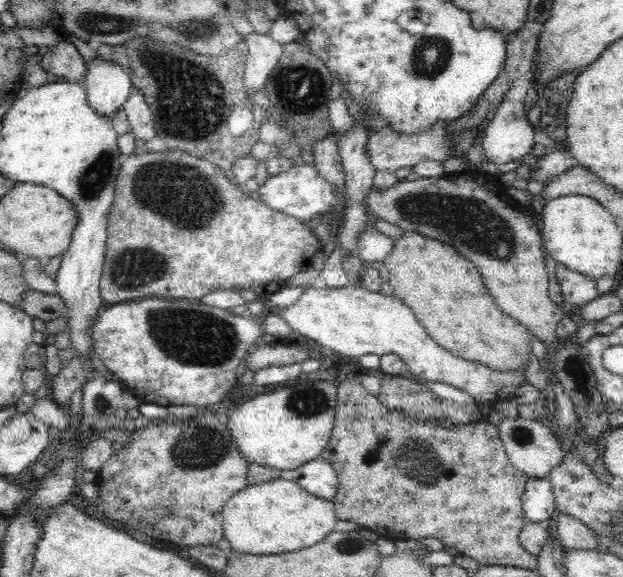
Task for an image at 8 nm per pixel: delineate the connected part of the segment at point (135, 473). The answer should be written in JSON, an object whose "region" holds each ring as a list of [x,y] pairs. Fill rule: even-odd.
{"region":[[[210,409],[194,415],[188,423],[168,423],[150,429],[140,429],[132,433],[132,443],[112,457],[101,467],[100,503],[96,509],[104,513],[106,519],[134,525],[142,517],[152,529],[160,531],[170,543],[179,547],[197,545],[217,546],[223,538],[221,512],[230,497],[249,486],[248,466],[239,447],[236,446],[229,428],[210,415]]]}

